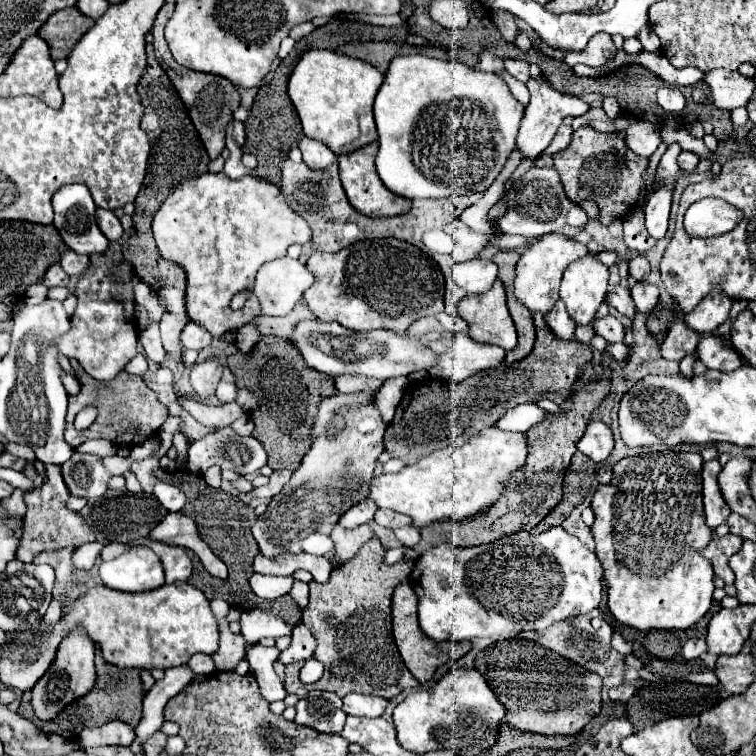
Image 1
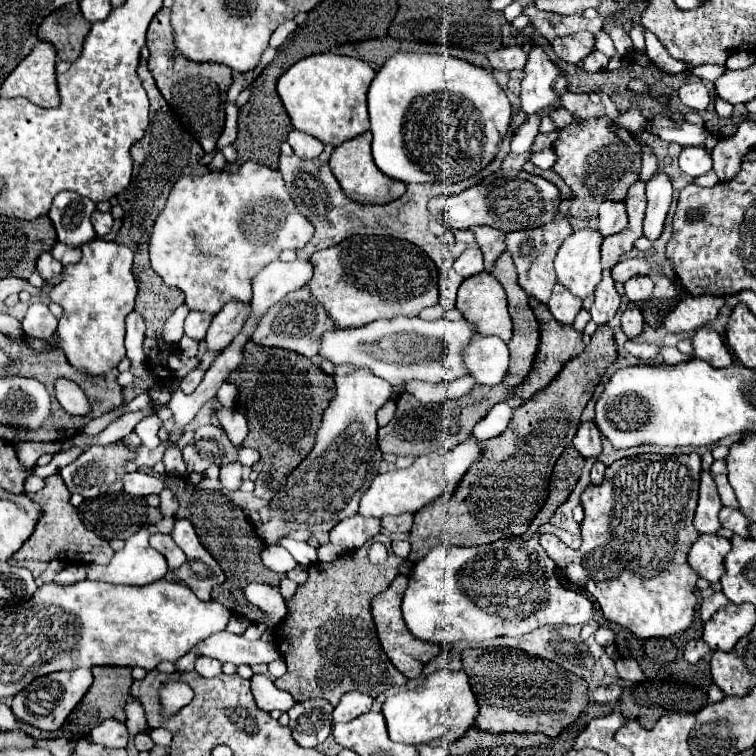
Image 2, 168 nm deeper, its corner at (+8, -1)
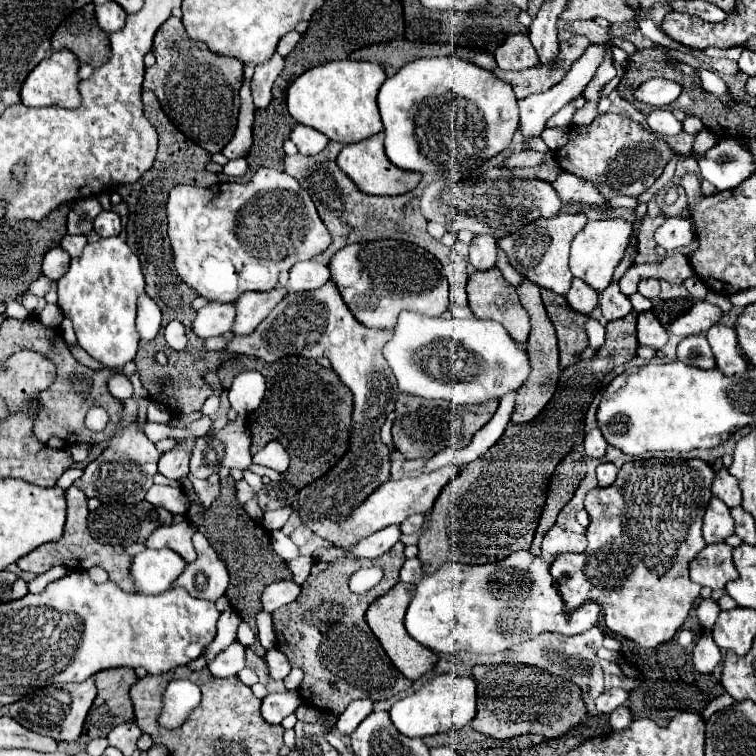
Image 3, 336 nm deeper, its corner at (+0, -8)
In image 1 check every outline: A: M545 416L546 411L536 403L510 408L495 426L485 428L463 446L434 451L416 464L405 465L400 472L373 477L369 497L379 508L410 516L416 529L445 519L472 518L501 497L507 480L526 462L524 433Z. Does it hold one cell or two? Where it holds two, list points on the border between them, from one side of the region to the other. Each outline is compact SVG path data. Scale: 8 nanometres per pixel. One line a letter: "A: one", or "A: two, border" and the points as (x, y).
A: two, border (494, 427), (504, 431), (523, 433)

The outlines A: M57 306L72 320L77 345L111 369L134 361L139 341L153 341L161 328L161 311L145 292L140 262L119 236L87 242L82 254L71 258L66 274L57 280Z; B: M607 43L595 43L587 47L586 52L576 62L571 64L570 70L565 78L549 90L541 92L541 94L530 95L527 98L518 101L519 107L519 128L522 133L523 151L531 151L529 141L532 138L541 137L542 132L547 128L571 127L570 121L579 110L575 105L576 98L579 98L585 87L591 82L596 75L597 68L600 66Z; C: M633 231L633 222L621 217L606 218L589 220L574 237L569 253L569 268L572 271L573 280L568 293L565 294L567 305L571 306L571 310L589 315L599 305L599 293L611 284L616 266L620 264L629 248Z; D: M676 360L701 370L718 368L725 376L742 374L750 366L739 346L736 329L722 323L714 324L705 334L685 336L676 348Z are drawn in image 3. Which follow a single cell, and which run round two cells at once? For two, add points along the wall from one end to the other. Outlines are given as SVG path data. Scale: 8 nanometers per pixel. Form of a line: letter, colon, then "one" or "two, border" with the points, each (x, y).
A: two, border (144, 291), (136, 299), (135, 326), (141, 340)
B: two, border (573, 99), (566, 105), (563, 105), (546, 121), (547, 126)
C: two, border (573, 277), (581, 278), (598, 293)
D: two, border (705, 334), (711, 351), (717, 367)

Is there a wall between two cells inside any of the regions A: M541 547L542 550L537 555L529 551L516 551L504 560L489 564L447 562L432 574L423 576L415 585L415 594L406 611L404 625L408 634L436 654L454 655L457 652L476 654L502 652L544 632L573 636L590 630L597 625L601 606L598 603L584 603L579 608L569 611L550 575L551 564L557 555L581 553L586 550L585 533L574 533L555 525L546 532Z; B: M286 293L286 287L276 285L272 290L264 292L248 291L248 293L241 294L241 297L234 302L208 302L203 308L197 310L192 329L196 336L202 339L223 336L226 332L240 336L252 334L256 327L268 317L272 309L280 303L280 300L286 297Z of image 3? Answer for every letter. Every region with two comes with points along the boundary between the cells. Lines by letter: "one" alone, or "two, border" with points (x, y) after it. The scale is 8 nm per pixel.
A: one
B: two, border (235, 301), (234, 308), (236, 312), (230, 327), (231, 331)

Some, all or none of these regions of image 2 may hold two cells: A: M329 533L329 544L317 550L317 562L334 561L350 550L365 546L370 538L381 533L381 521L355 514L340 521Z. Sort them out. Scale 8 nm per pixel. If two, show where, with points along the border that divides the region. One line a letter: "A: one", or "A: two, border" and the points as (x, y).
A: one

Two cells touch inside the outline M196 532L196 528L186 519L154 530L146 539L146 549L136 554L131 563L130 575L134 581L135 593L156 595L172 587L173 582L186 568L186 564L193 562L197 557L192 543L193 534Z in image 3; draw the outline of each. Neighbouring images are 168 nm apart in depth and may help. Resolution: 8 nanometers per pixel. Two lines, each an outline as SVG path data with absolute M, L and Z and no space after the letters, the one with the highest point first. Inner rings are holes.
M185 519L176 524L160 526L146 539L145 545L147 548L174 550L184 558L185 562L190 563L197 557L192 543L193 534L196 532L196 528Z
M147 548L133 557L130 575L135 585L135 593L156 595L166 592L187 562L180 554L168 548Z

